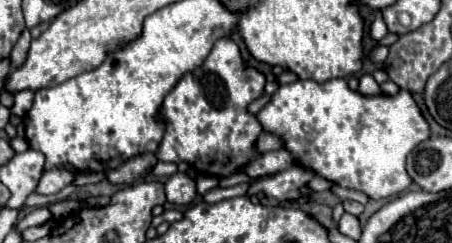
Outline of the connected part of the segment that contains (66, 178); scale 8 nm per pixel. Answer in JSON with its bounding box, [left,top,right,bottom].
[37,169,75,195]

